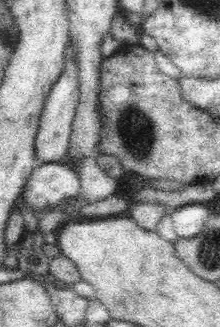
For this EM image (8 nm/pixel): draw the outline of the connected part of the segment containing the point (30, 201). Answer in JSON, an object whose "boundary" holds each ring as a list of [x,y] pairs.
{"boundary":[[[64,162],[37,164],[21,195],[24,205],[37,213],[53,213],[53,209],[58,209],[58,206],[67,200],[78,196],[80,192],[78,173]]]}

